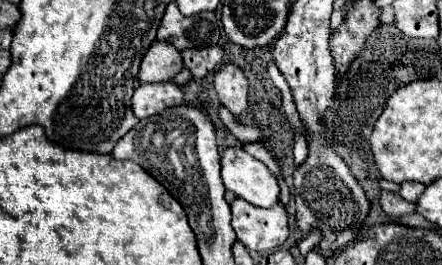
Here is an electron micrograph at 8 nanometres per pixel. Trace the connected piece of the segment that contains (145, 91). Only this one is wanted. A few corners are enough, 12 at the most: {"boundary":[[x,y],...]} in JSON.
{"boundary":[[171,81],[143,83],[131,99],[137,119],[183,103]]}

